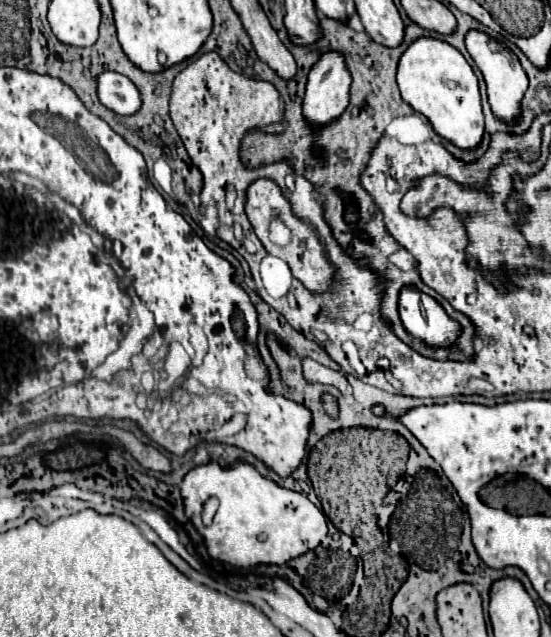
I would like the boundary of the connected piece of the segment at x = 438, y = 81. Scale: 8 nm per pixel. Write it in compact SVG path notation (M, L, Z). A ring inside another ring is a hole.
M420 36L400 56L396 78L402 98L430 120L436 134L464 150L478 146L484 134L478 78L466 58L454 46L432 36Z

